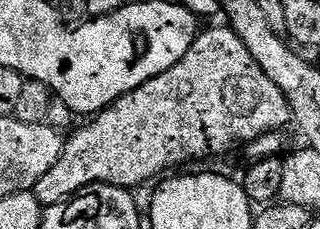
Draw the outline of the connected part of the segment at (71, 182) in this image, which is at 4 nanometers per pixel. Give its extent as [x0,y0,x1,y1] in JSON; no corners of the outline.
[34,28,290,207]

